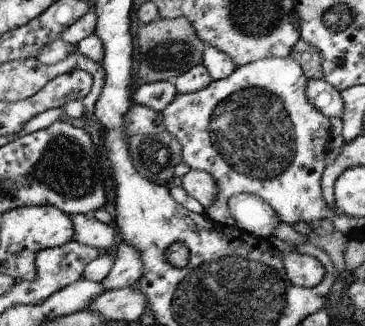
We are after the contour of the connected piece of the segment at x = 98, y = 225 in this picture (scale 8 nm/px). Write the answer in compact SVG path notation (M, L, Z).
M76 214L75 234L78 243L113 252L119 240L118 232L111 225L101 222L94 214Z

